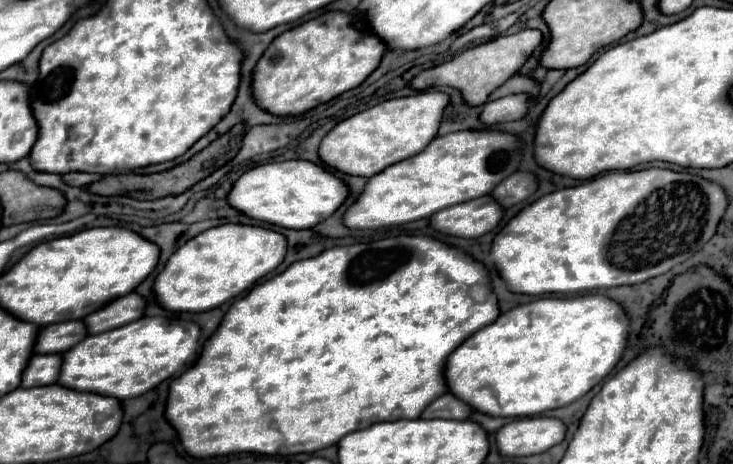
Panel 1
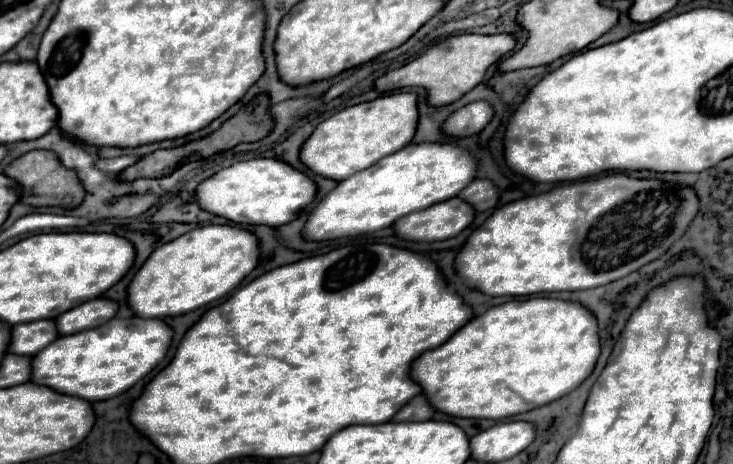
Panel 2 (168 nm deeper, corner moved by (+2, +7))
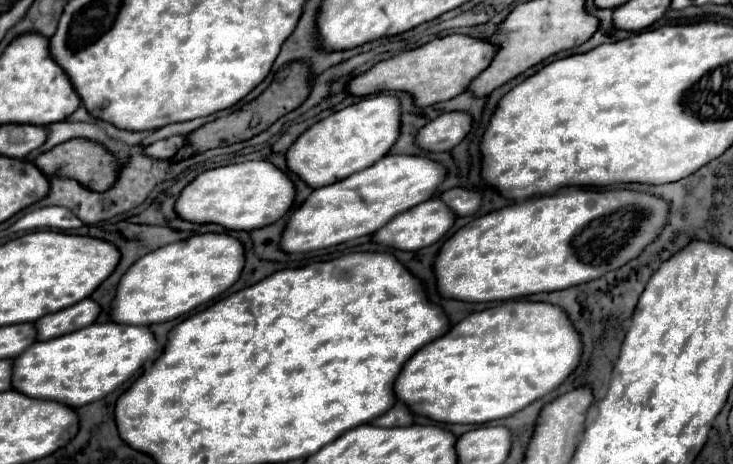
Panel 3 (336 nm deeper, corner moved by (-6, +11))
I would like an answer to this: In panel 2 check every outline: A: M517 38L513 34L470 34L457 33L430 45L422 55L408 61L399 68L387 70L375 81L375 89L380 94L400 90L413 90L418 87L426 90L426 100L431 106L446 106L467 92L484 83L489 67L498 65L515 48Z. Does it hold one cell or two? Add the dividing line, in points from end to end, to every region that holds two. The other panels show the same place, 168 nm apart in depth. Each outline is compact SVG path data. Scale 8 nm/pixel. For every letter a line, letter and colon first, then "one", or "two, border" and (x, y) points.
A: one

